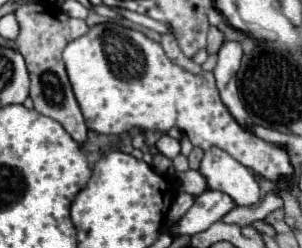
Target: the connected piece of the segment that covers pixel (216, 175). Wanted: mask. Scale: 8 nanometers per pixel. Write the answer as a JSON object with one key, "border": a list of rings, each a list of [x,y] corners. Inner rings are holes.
{"border":[[[212,147],[204,153],[200,173],[208,179],[208,189],[228,193],[238,205],[250,207],[260,201],[260,189],[252,171],[220,147]]]}

